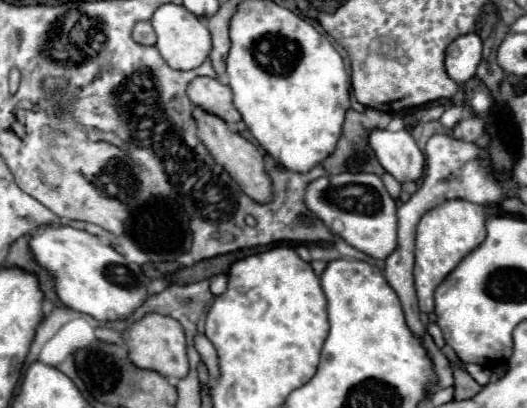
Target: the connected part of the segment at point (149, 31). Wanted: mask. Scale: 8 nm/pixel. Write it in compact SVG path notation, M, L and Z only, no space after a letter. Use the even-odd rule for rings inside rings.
M149 21L137 23L133 29L133 39L141 45L155 45L155 31L153 31L151 23Z

